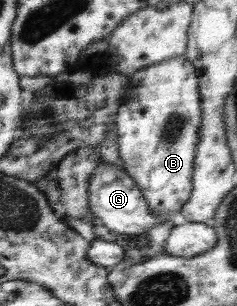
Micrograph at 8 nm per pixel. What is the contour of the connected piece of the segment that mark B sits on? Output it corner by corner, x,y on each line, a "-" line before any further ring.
186,56
175,57
171,60
163,60
159,64
152,65
150,68
143,68
136,74
131,76
131,85
126,92
124,98
124,104
119,109
118,117
118,129
116,139
120,143
120,158
124,162
124,168
135,179
135,183
143,187
146,197
151,205
151,209
157,213
157,215
165,215
165,217
173,218
176,223
181,221
181,214
187,203
191,201
193,193
195,191
195,161
197,161
198,151
200,149
199,141
202,137
203,128
203,96
202,96
202,82
199,77
198,68
195,63
188,59

